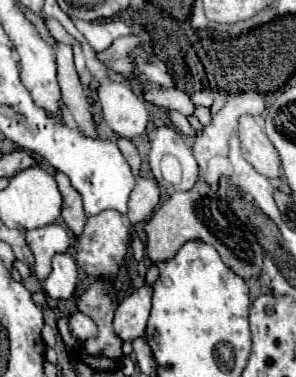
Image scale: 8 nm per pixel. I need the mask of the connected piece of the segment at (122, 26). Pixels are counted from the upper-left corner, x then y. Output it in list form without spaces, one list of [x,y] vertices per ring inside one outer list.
[[[112,19],[106,23],[88,23],[88,21],[76,21],[76,27],[80,33],[88,39],[92,49],[96,53],[102,53],[102,49],[108,49],[118,37],[126,37],[130,33],[138,33],[132,25],[128,25],[122,19]]]

